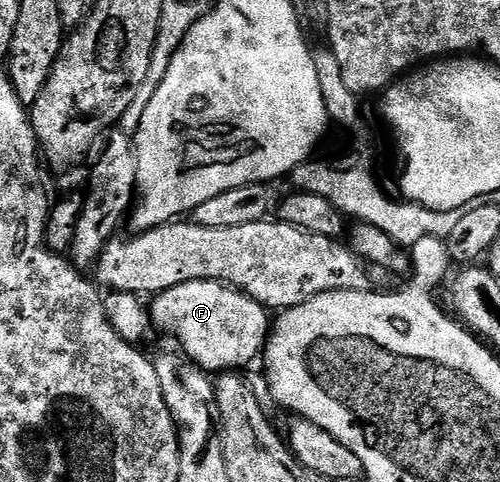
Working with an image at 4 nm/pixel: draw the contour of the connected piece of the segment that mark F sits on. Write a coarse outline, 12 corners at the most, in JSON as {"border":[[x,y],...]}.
{"border":[[191,280],[152,299],[151,322],[206,372],[258,361],[271,314]]}

